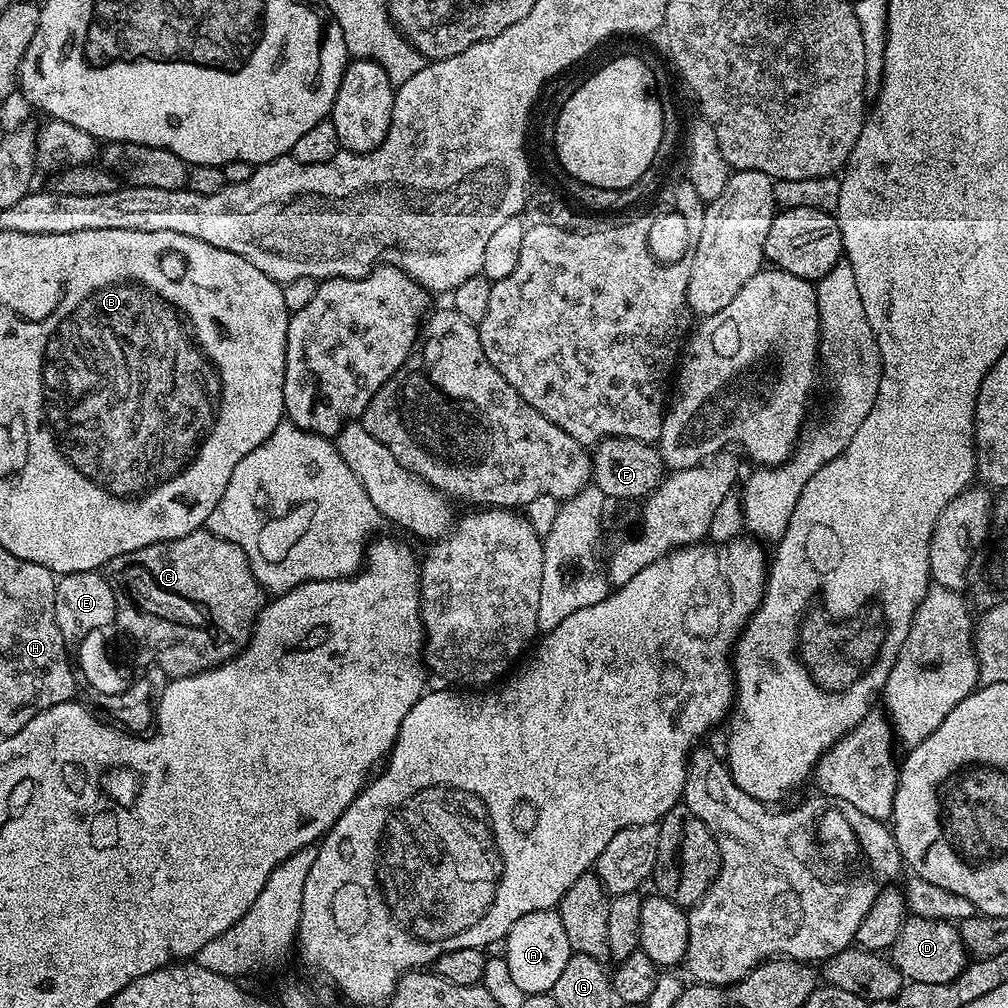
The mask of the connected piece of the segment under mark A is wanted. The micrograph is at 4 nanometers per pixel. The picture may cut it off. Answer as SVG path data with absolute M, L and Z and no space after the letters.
M538 910L518 918L518 922L510 926L504 946L502 956L508 961L511 977L526 996L551 993L554 982L558 982L562 970L566 970L566 962L570 962L574 954L570 938L566 938L566 926L562 926L556 910Z

